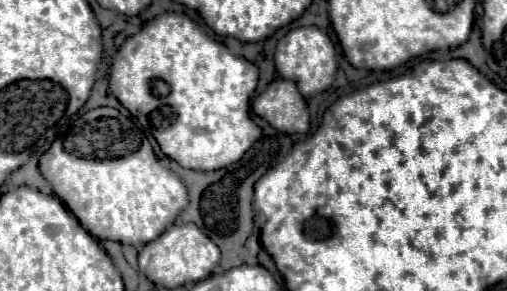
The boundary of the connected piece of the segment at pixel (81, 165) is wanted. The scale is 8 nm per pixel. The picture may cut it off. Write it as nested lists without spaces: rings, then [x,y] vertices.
[[[57,139],[39,159],[39,171],[93,237],[125,245],[143,245],[157,239],[189,203],[187,187],[179,175],[159,163],[149,139],[141,139],[141,147],[133,155],[111,161],[69,155]]]

